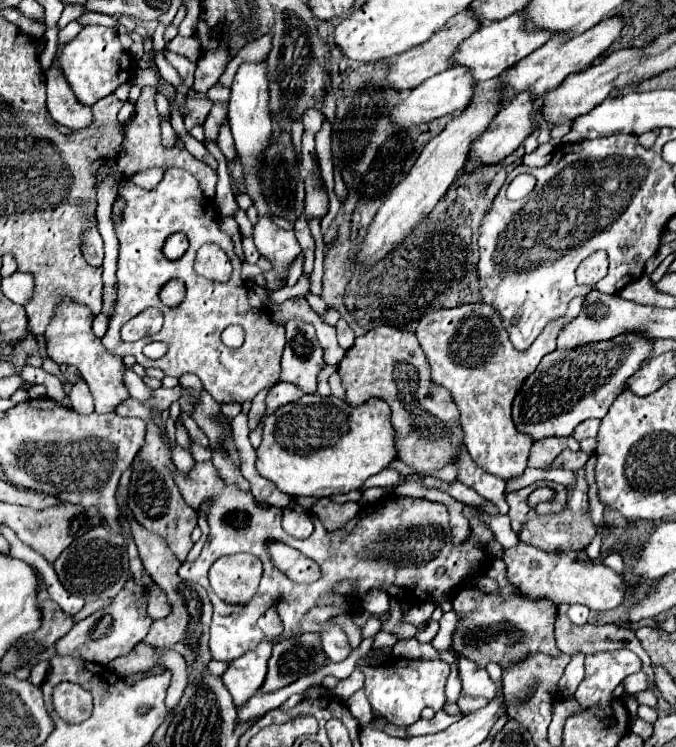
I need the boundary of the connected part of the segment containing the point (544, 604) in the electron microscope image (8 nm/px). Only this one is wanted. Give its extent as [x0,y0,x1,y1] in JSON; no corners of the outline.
[452,560,560,666]

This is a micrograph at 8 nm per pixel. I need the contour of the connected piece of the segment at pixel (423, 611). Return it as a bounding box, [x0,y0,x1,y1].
[402,604,436,626]

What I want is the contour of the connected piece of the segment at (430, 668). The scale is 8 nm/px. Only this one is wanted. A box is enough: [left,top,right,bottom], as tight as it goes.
[358,658,450,726]

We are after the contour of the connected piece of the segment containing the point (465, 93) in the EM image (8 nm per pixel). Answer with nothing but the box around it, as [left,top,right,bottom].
[388,68,474,128]

